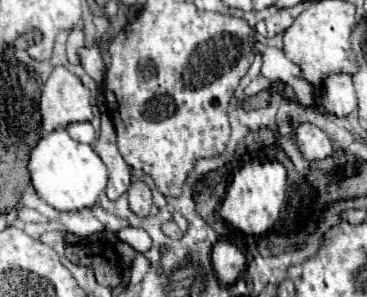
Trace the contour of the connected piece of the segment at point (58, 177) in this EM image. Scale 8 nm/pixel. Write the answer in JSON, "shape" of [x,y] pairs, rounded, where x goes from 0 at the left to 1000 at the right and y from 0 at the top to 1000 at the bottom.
{"shape":[[[158,431],[109,465],[87,498],[76,572],[87,593],[87,626],[114,673],[125,673],[153,707],[229,707],[267,680],[267,660],[289,633],[289,559],[245,485],[223,485],[191,465],[185,438]]]}

